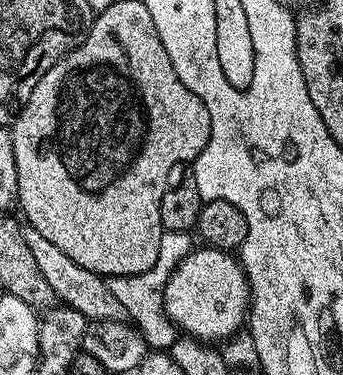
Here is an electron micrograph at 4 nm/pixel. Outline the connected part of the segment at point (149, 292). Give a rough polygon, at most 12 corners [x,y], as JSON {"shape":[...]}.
{"shape":[[186,232],[160,237],[156,263],[139,275],[107,278],[147,346],[178,338],[164,287],[194,247]]}

